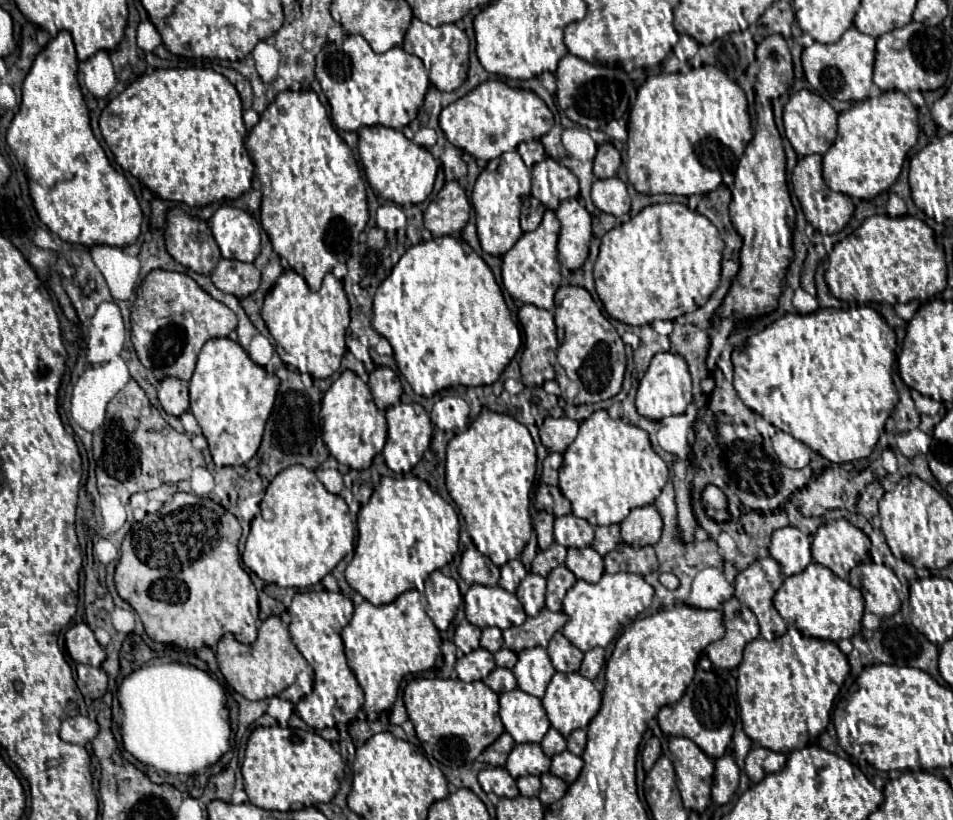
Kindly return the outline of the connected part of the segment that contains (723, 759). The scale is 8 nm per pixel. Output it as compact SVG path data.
M730 752L716 758L716 772L714 772L714 786L712 786L712 800L716 804L726 804L734 796L738 788L738 772L740 770Z

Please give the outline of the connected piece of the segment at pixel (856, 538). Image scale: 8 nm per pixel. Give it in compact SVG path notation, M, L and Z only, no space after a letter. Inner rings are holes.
M844 518L818 526L812 540L812 560L844 580L854 566L868 560L868 552L870 538Z

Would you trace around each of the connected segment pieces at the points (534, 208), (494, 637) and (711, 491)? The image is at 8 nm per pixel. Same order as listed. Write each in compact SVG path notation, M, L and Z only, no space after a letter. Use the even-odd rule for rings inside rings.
M528 196L528 198L524 200L524 204L522 204L522 216L520 216L522 230L524 230L524 232L536 230L538 224L540 224L540 220L542 220L542 216L544 216L544 210L546 210L546 208L544 208L536 198Z
M484 628L482 636L480 636L480 646L486 648L486 650L490 650L492 654L498 652L504 646L502 630L500 628Z
M706 486L706 490L702 492L702 502L708 508L726 508L728 506L724 492L716 486Z

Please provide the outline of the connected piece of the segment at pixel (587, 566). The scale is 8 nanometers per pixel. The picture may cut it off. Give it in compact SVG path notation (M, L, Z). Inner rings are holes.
M592 546L568 548L566 566L574 572L576 578L592 582L592 584L598 582L600 576L604 574L604 560Z

